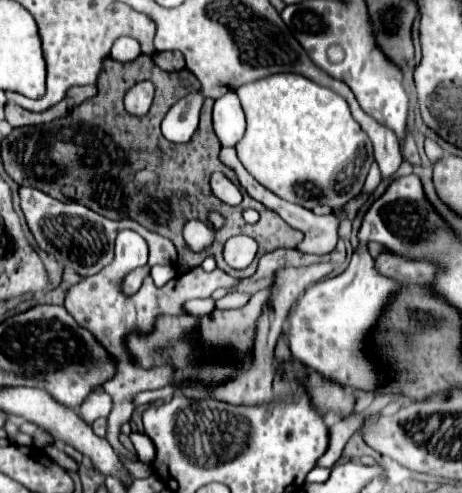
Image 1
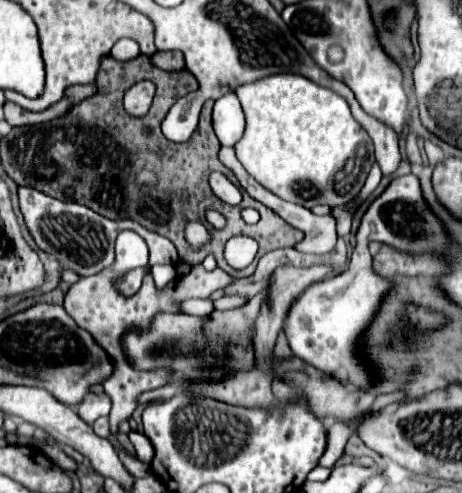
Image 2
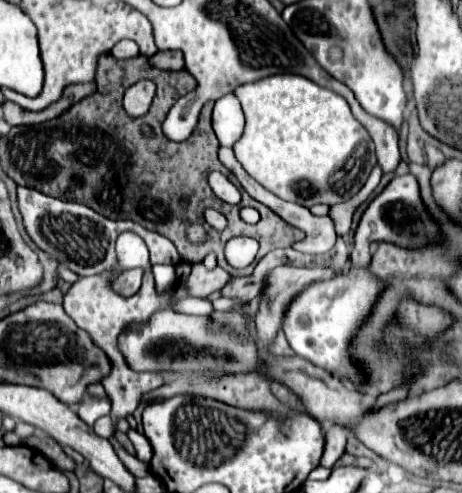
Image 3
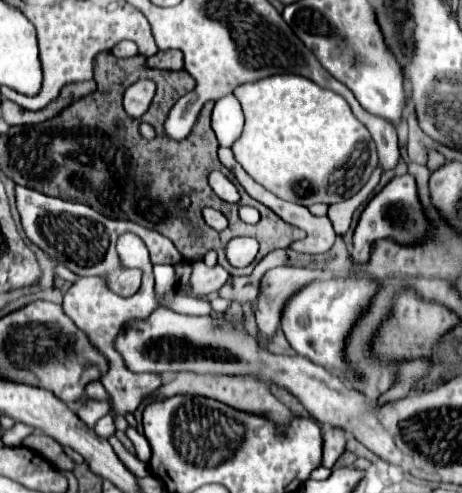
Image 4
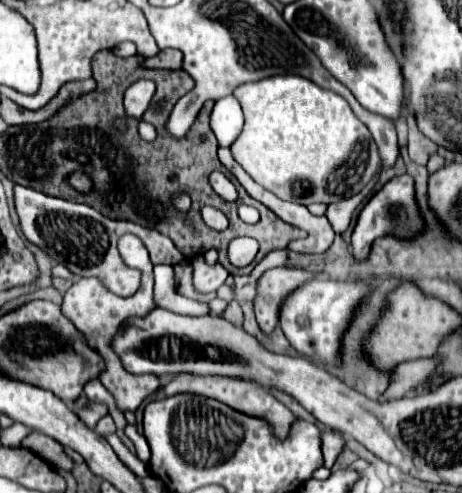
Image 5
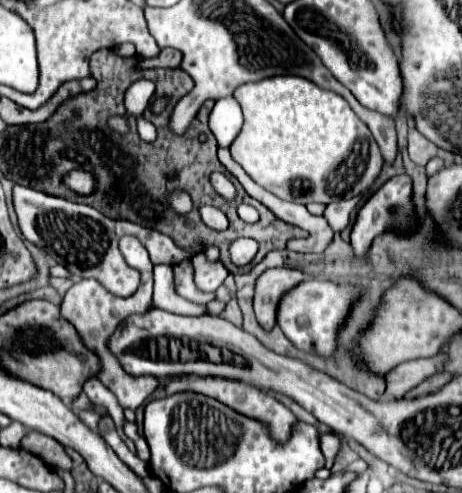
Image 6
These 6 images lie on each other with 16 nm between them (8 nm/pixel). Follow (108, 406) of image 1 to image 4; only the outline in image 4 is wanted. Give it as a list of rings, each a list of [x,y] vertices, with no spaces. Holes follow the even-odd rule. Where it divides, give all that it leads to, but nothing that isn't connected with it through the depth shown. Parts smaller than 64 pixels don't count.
[[[84,396],[84,404],[80,404],[76,414],[92,428],[98,418],[110,414],[110,404],[104,402],[104,400],[94,400],[90,396]]]

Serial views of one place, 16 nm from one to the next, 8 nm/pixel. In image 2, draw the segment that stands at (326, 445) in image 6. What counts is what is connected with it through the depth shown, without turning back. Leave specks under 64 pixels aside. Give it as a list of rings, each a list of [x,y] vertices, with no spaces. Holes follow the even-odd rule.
[[[328,417],[324,419],[323,423],[326,428],[328,446],[326,446],[326,452],[324,452],[318,464],[322,467],[332,468],[342,456],[349,434],[355,432],[359,420],[343,423],[333,417]]]

